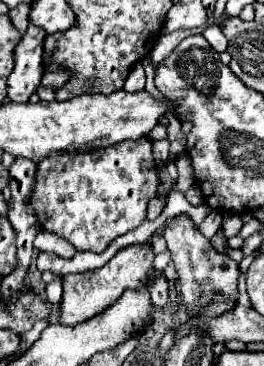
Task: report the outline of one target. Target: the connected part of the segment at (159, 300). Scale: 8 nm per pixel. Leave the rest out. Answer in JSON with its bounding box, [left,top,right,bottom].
[149,275,169,309]

